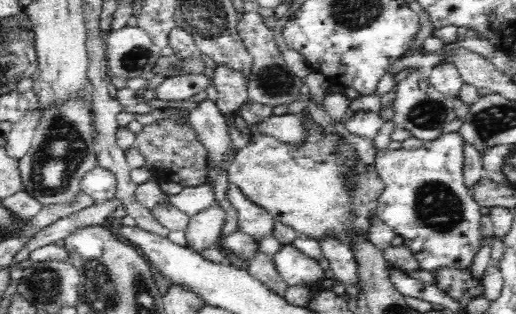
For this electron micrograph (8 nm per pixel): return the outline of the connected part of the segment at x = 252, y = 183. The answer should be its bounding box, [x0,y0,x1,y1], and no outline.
[228,115,383,242]

